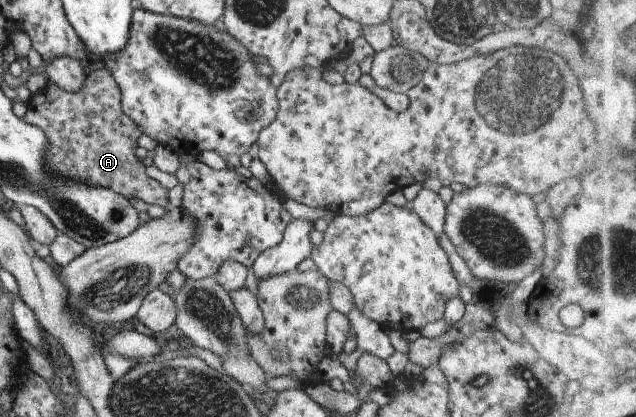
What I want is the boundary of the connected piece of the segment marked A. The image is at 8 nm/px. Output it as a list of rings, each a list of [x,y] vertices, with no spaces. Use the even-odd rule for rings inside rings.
[[[106,67],[86,75],[76,92],[64,92],[52,83],[44,92],[34,93],[26,104],[22,120],[38,126],[48,142],[48,150],[44,150],[47,169],[88,186],[109,188],[125,199],[138,198],[162,208],[170,206],[167,190],[156,179],[146,176],[144,164],[134,154],[141,132],[121,109],[120,88]]]

